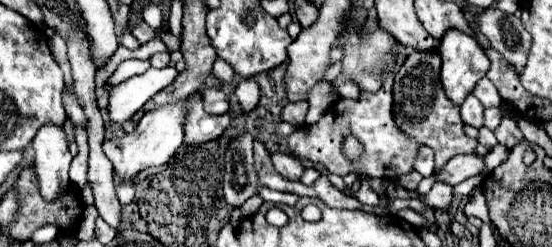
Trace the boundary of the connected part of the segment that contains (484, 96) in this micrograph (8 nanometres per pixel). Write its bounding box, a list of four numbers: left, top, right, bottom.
[473,77,503,107]

